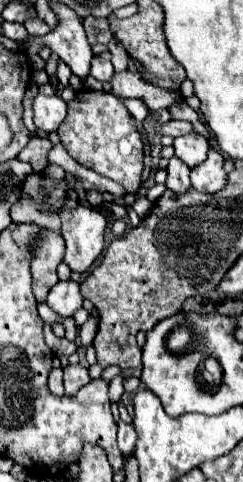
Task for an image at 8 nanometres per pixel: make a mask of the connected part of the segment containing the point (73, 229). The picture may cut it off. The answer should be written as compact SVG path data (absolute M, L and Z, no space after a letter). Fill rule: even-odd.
M77 206L73 210L63 210L61 222L61 236L65 240L63 262L75 272L87 272L105 246L105 216L87 206Z

